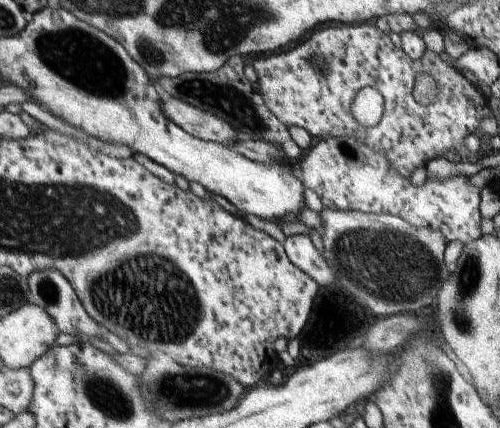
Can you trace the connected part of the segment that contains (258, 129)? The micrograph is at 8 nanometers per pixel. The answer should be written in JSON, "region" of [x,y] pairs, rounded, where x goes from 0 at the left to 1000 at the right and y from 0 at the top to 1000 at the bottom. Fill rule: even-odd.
{"region":[[[466,131],[436,166],[416,171],[366,171],[352,180],[318,180],[312,194],[330,222],[352,229],[368,241],[406,255],[428,271],[444,273],[482,320],[502,318],[506,327],[540,332],[568,355],[578,369],[598,369],[604,357],[600,341],[580,315],[576,292],[550,271],[534,248],[520,215],[510,215],[502,192],[490,182],[490,140],[482,131]]]}

